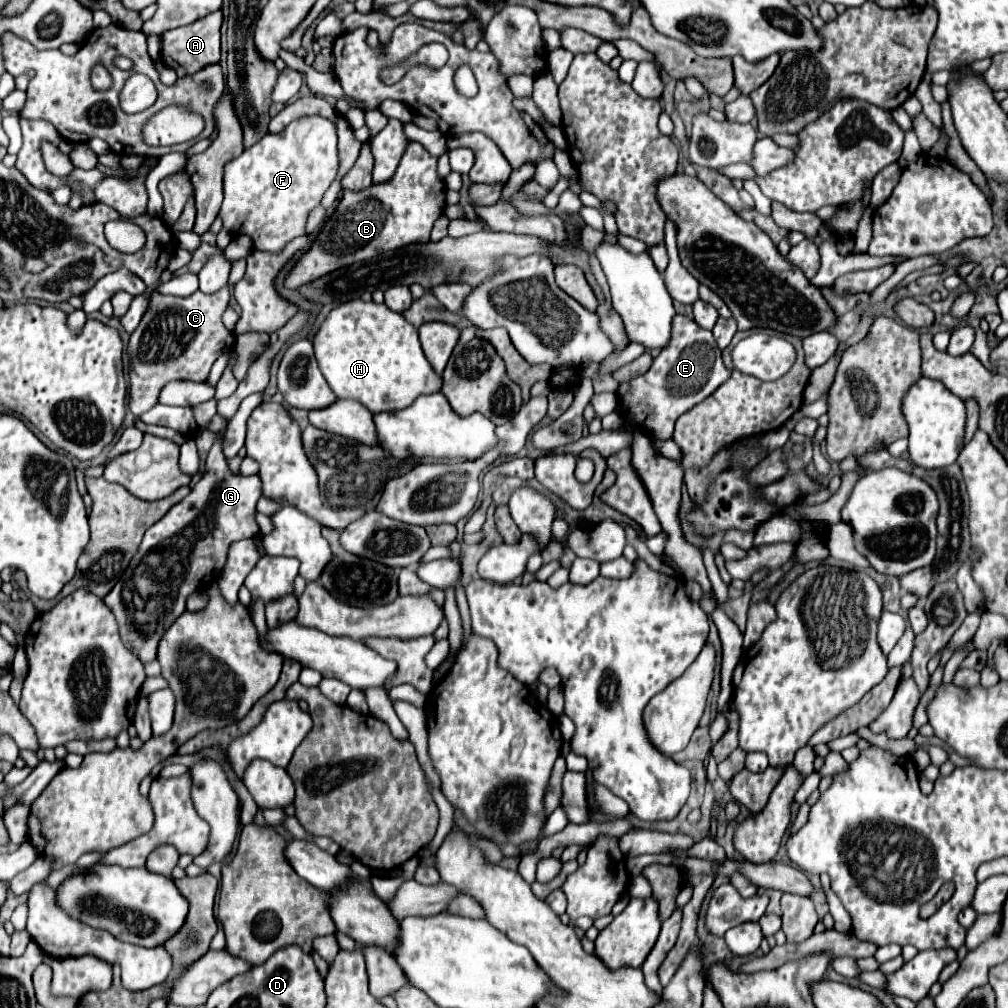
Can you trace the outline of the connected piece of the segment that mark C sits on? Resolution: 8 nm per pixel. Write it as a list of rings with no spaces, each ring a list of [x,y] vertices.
[[[245,259],[233,261],[233,269],[225,289],[217,293],[195,291],[189,297],[173,297],[153,293],[149,309],[129,339],[129,409],[135,417],[159,403],[159,393],[169,381],[207,381],[211,365],[217,357],[231,349],[229,339],[235,339],[225,329],[221,315],[229,305],[231,287],[245,275]]]

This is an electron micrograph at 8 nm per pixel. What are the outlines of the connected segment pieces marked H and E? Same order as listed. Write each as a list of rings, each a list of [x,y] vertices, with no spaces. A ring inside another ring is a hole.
[[[353,299],[335,307],[313,337],[315,359],[339,399],[357,399],[371,413],[399,411],[415,397],[441,389],[441,377],[423,355],[417,329],[385,303]]]
[[[675,315],[669,345],[653,359],[647,373],[619,383],[617,399],[625,409],[625,419],[633,419],[637,429],[643,429],[653,441],[667,441],[673,437],[675,421],[707,399],[721,383],[729,379],[729,375],[731,371],[725,369],[721,361],[721,349],[717,347],[713,333],[701,329],[685,315]]]

